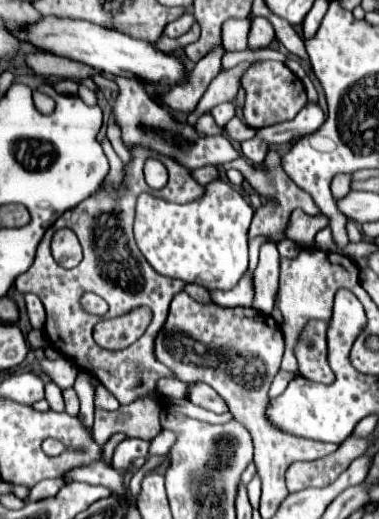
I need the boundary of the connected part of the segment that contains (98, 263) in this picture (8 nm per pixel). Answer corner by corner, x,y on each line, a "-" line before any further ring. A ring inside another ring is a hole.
134,148
132,150
132,162
126,166
126,180
118,190
98,190
94,196
88,200
80,202
76,208
66,210
44,234
44,238
38,244
34,264
30,266
28,272
20,274
16,278
16,290
22,294
36,294
44,308
46,308
46,336
50,346
54,346
62,356
70,358
80,370
90,372
94,378
100,380
100,384
120,402
120,404
130,404
138,398
156,398
160,406
166,406
166,398
158,390
158,380
160,378
176,378
168,368
156,360
154,356
154,336
158,336
162,324
166,322
168,316
168,306
174,294
178,294
184,286
182,280
172,280
166,276
156,274
150,264
144,260
144,256
138,252
134,236
132,236
132,220
134,220
134,206
136,198
140,192
150,192
156,194
164,200
174,200
174,202
190,202
202,196
204,186
196,184
190,178
190,172
172,162
170,158
162,158
156,154
156,158
168,168
168,184
162,190
152,190
146,180
144,180
144,162
150,158
150,150
-
56,228
72,228
82,244
84,250
84,260
72,268
60,268
52,254
50,254
50,240
-
108,240
118,240
122,246
108,246
-
84,292
94,292
102,296
108,302
108,312
104,316
90,316
80,308
80,296
-
134,308
150,308
152,310
152,322
146,328
146,332
136,340
132,346
116,352
108,352
100,348
92,340
92,328
96,322
102,318
116,318
122,314
132,312

